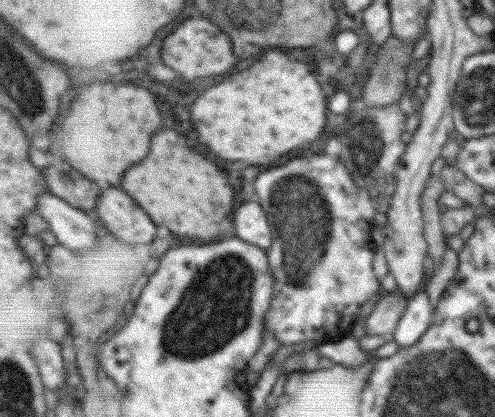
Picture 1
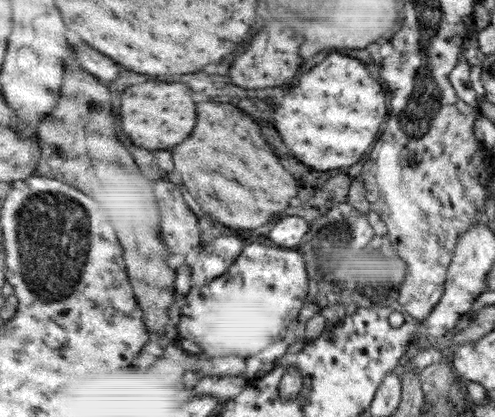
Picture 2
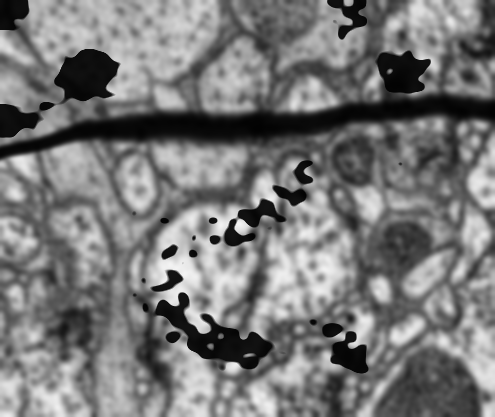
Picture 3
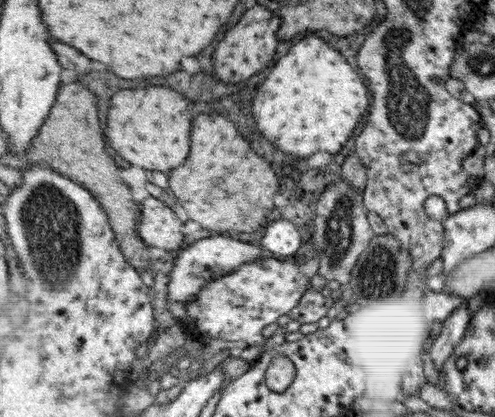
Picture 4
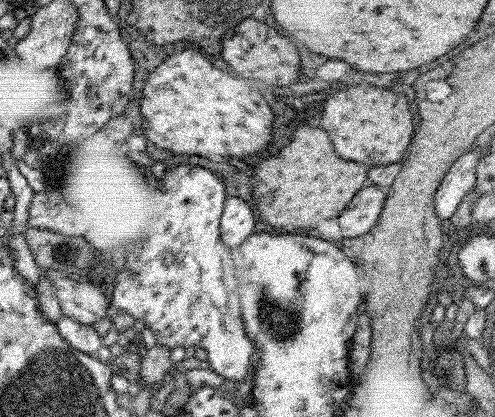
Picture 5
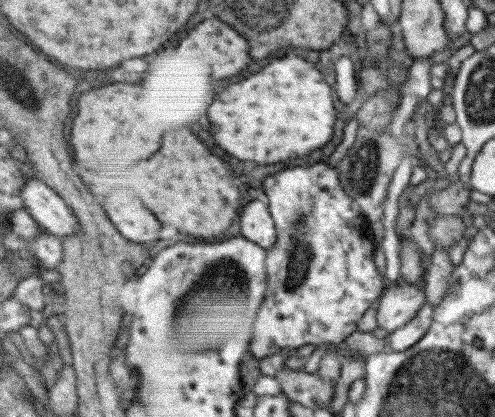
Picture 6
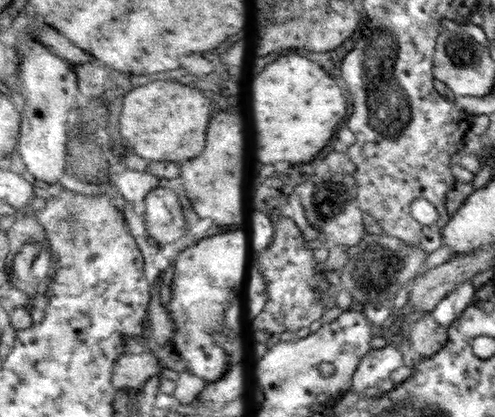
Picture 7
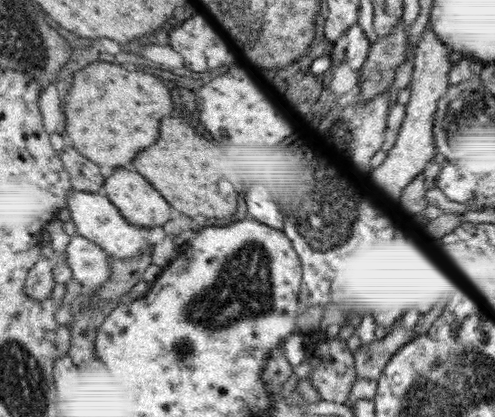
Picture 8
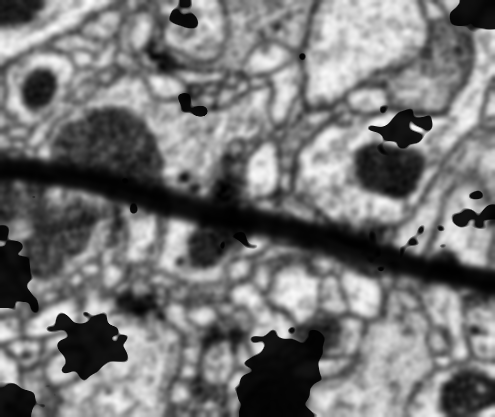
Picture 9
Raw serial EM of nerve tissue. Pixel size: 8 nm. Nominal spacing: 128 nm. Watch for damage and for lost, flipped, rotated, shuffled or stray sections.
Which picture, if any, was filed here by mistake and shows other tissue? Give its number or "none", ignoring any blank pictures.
9

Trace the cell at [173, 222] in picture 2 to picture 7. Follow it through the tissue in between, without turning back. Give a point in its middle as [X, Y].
[166, 222]

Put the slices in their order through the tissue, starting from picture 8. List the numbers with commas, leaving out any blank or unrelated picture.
8, 1, 6, 5, 3, 7, 4, 2

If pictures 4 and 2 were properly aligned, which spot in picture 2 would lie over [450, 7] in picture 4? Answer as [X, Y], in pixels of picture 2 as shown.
[460, 3]

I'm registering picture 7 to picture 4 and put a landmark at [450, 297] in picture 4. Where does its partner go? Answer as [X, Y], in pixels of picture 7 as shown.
[447, 294]

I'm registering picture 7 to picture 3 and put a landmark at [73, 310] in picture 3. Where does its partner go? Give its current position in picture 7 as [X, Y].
[86, 333]

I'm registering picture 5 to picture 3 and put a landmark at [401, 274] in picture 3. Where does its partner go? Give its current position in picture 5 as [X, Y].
[88, 293]

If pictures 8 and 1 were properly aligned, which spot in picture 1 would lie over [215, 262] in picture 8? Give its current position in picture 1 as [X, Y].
[195, 284]

